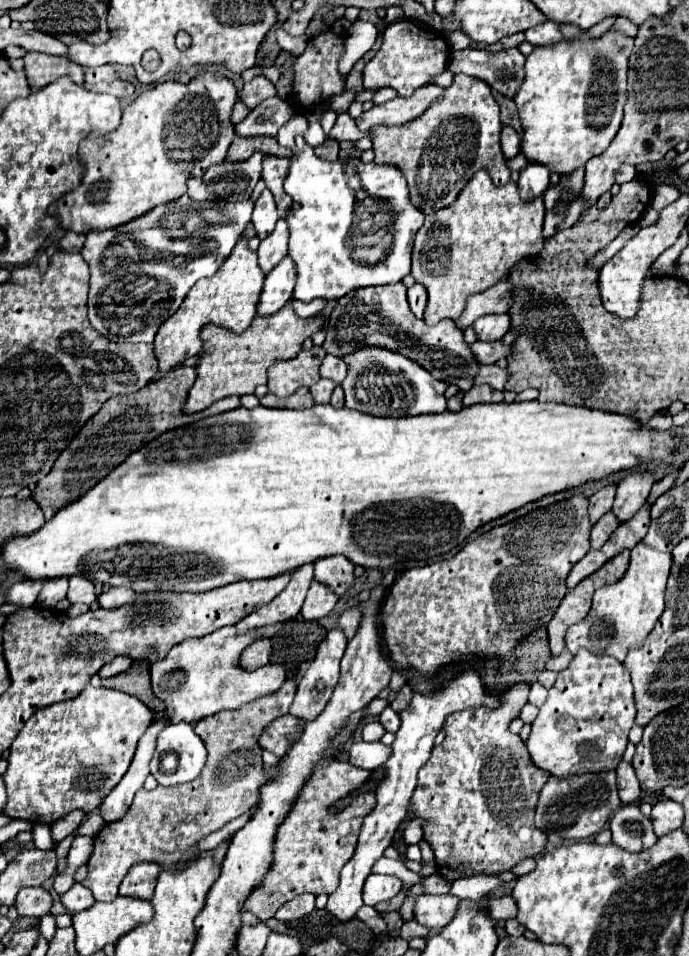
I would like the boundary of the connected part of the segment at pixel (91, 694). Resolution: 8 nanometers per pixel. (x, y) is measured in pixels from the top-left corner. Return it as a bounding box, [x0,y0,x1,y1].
[4,685,154,825]

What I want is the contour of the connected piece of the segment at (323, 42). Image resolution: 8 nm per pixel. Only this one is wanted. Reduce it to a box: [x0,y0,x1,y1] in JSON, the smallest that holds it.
[292,31,344,107]

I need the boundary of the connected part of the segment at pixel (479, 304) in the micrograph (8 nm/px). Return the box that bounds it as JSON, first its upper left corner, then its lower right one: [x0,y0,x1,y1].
[456,281,512,329]

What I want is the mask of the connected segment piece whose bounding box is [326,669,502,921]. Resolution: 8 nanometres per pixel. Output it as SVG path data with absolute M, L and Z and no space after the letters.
M472 669L460 673L456 679L450 679L446 683L446 687L442 687L442 691L436 691L436 693L430 693L430 695L414 693L410 707L400 713L402 725L400 725L400 729L396 733L394 743L392 743L394 753L392 753L392 757L384 765L386 777L384 777L384 781L376 789L376 807L364 819L356 853L342 869L340 887L328 897L326 909L332 915L336 915L338 921L354 919L356 911L364 905L362 903L362 885L364 885L366 877L370 875L372 865L384 855L384 849L392 843L394 831L398 829L400 821L408 813L408 803L410 803L410 797L412 797L414 787L416 787L416 775L418 775L420 767L430 759L430 751L434 747L434 739L436 739L438 731L442 729L444 719L448 715L452 715L452 713L468 709L468 707L474 707L474 709L476 707L500 707L500 703L502 703L502 699L490 697L490 695L484 693L482 681L480 681L480 677Z

